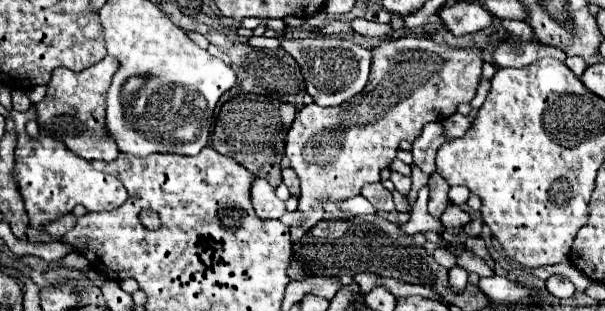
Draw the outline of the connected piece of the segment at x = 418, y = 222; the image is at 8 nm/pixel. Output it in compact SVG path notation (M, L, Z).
M424 186L418 192L416 203L410 213L410 221L401 226L401 230L407 235L419 232L433 231L437 234L444 232L445 227L439 220L429 214L427 203L429 200L429 187Z

